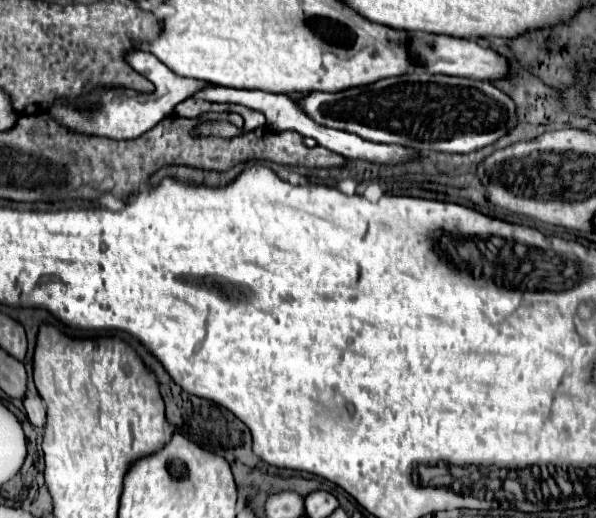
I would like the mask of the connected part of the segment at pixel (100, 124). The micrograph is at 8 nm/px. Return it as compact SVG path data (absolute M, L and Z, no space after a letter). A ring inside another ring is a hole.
M131 51L125 53L125 61L131 69L135 69L139 75L147 77L153 85L153 93L139 93L133 89L119 89L119 87L107 87L107 85L97 85L89 93L81 95L77 101L67 101L67 99L57 99L49 107L49 117L55 119L61 127L77 131L77 133L91 133L99 137L111 137L111 139L133 139L157 125L161 119L169 117L175 113L175 107L193 93L193 89L201 89L201 85L207 85L205 81L193 81L185 77L177 77L165 67L157 57L151 53L139 53Z

